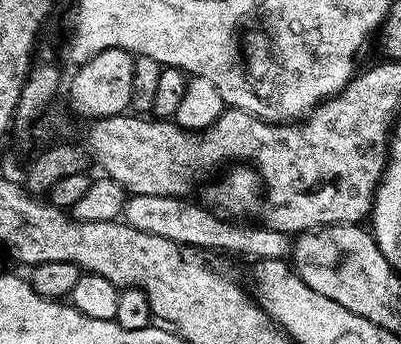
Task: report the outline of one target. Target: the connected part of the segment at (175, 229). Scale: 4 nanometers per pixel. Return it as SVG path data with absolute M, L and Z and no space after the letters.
M131 195L126 198L121 217L137 231L176 241L178 245L195 251L220 249L223 253L240 253L243 257L251 257L250 259L283 259L290 254L293 241L288 234L266 227L254 229L251 225L233 225L229 222L231 220L224 219L210 208L200 205L194 205L187 197Z

